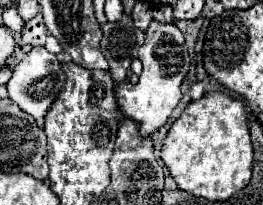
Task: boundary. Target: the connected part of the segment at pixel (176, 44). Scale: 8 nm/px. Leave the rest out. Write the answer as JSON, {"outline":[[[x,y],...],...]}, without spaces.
{"outline":[[[152,22],[146,40],[138,50],[138,58],[142,62],[142,74],[138,84],[132,84],[128,81],[116,82],[116,100],[118,108],[124,118],[132,120],[138,126],[138,132],[142,138],[152,136],[158,132],[170,118],[170,112],[176,108],[180,102],[180,84],[188,74],[190,68],[190,56],[184,46],[184,36],[174,24],[160,24]]]}

